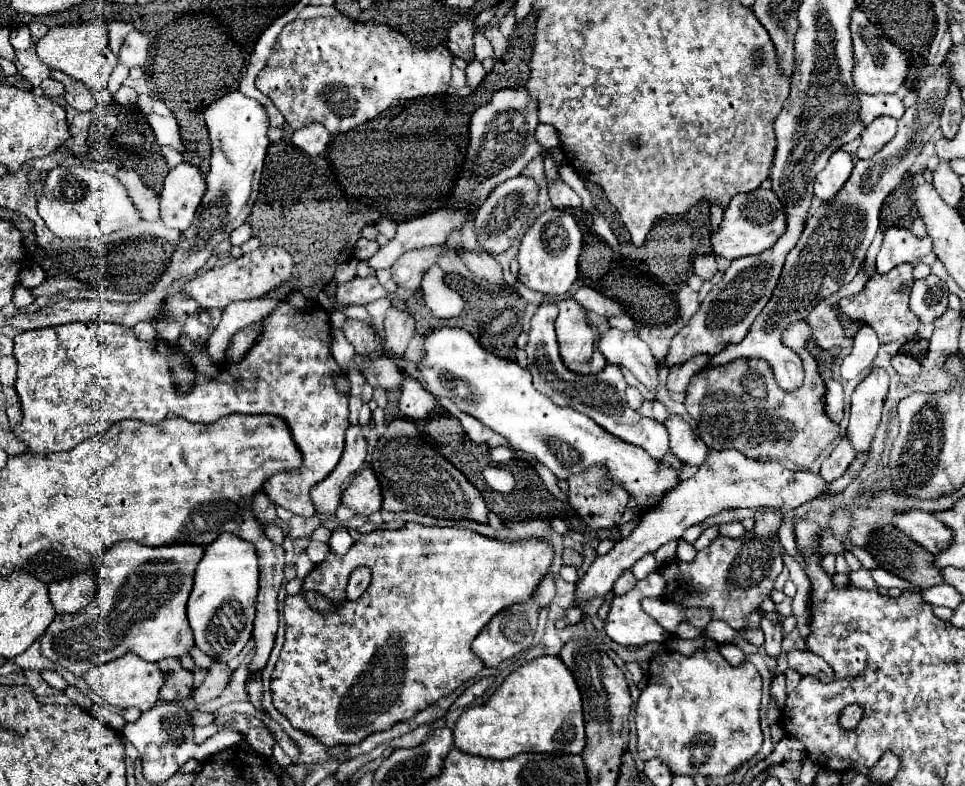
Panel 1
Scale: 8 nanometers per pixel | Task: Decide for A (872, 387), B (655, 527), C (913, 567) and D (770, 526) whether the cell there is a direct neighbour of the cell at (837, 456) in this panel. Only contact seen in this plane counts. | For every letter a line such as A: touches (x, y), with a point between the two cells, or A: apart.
A: touches (851, 445)
B: touches (823, 479)
C: apart
D: apart

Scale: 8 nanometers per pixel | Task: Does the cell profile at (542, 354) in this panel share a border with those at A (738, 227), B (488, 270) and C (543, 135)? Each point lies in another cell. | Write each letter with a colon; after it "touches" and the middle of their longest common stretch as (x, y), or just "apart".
A: apart
B: apart
C: apart

